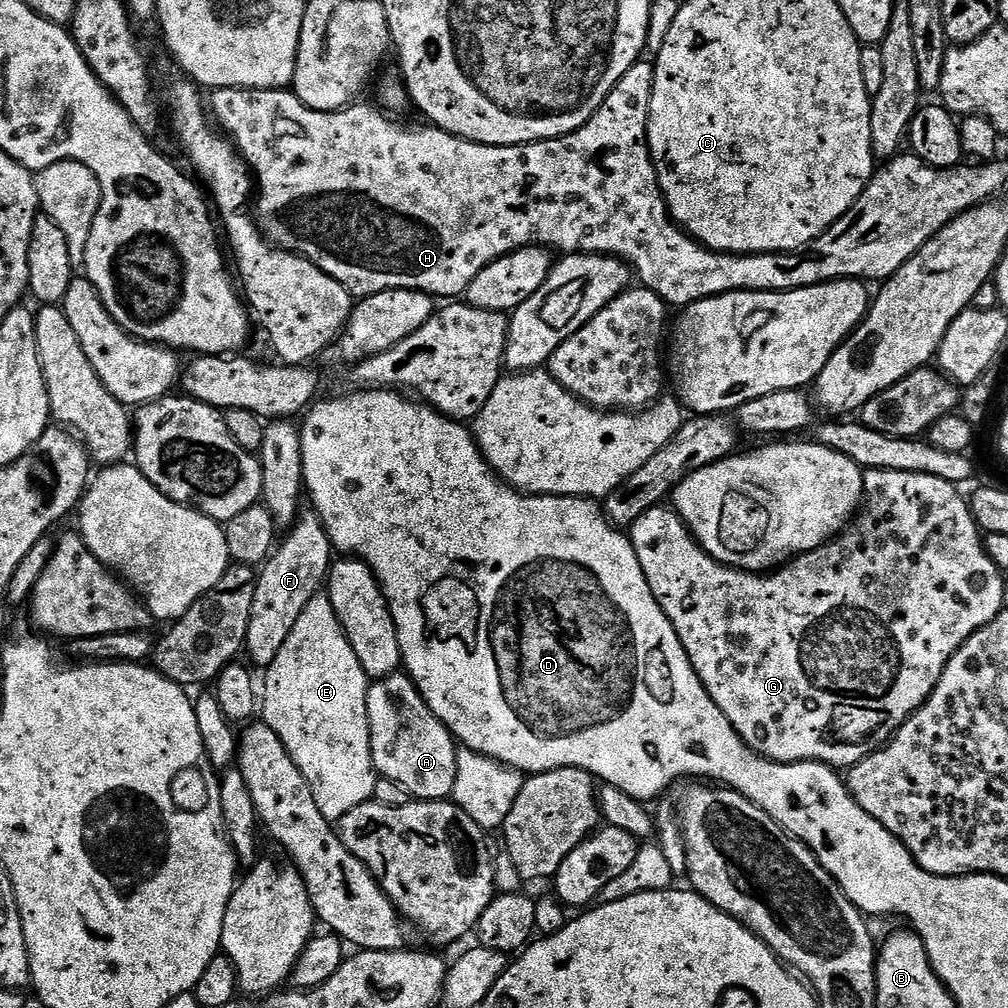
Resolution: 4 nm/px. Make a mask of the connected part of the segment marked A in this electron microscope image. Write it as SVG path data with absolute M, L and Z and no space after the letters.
M407 674L387 676L368 689L372 761L381 777L400 784L416 800L446 800L456 781L457 741L426 706L416 683Z

